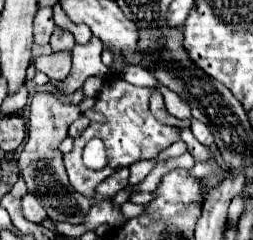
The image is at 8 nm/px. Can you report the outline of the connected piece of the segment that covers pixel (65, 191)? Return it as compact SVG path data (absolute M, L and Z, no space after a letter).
M55 89L37 91L29 105L29 119L27 119L27 141L23 151L19 153L19 171L27 183L31 195L39 199L43 209L53 221L67 221L67 223L81 223L83 215L91 209L91 199L85 199L81 193L75 193L71 187L65 167L63 167L63 153L59 151L61 141L67 137L67 127L79 117L79 109L71 103L63 101L63 95Z

